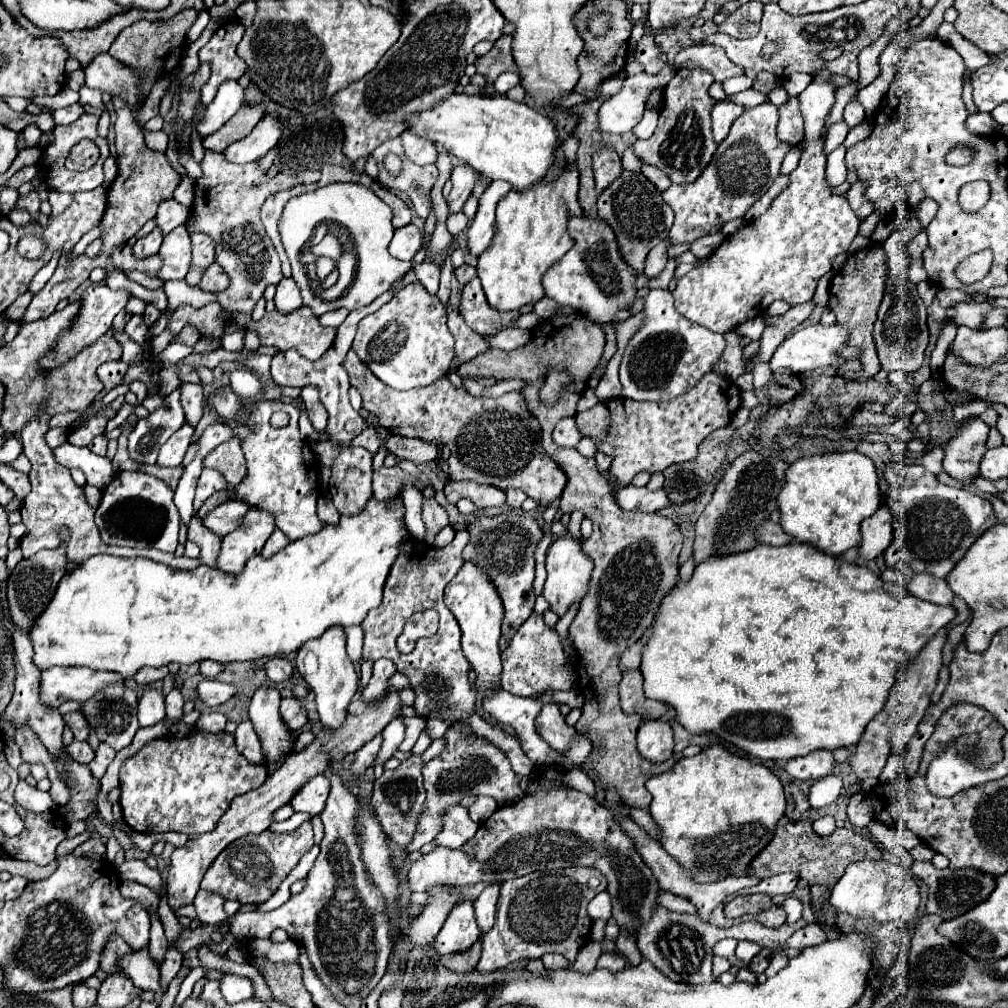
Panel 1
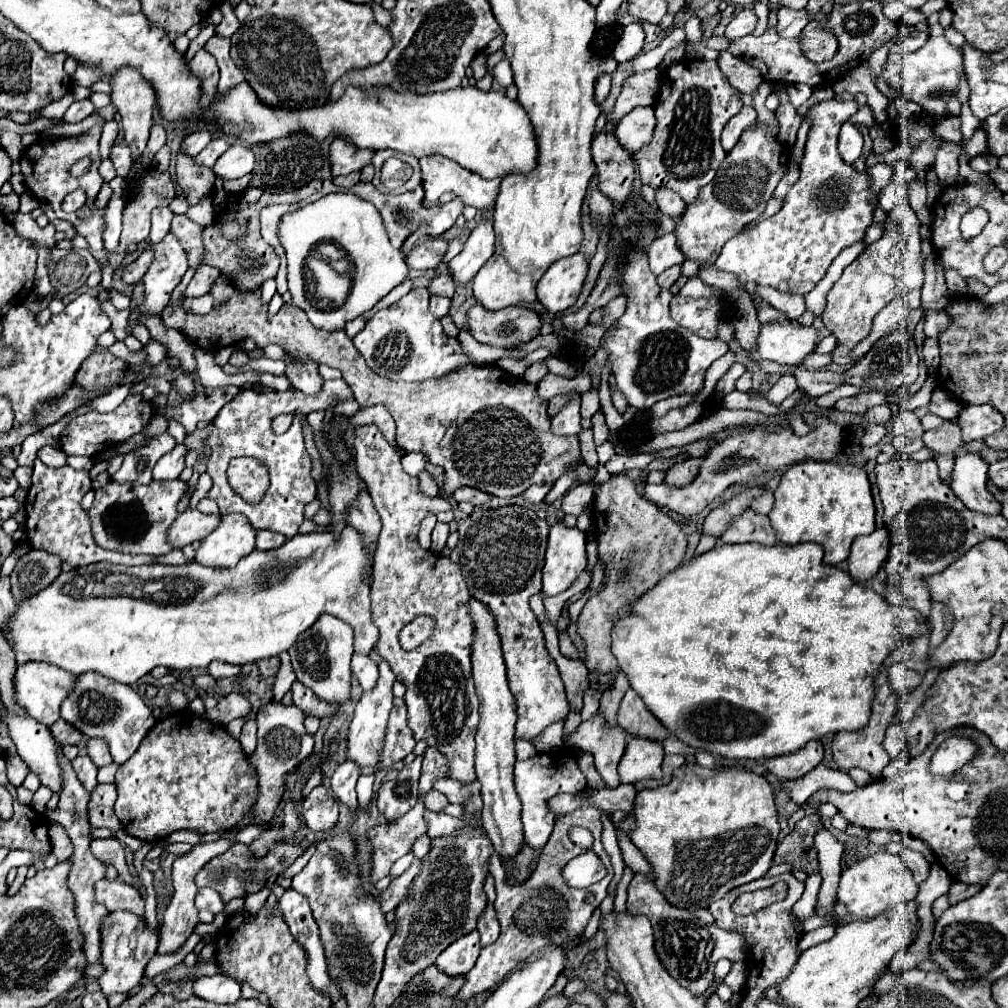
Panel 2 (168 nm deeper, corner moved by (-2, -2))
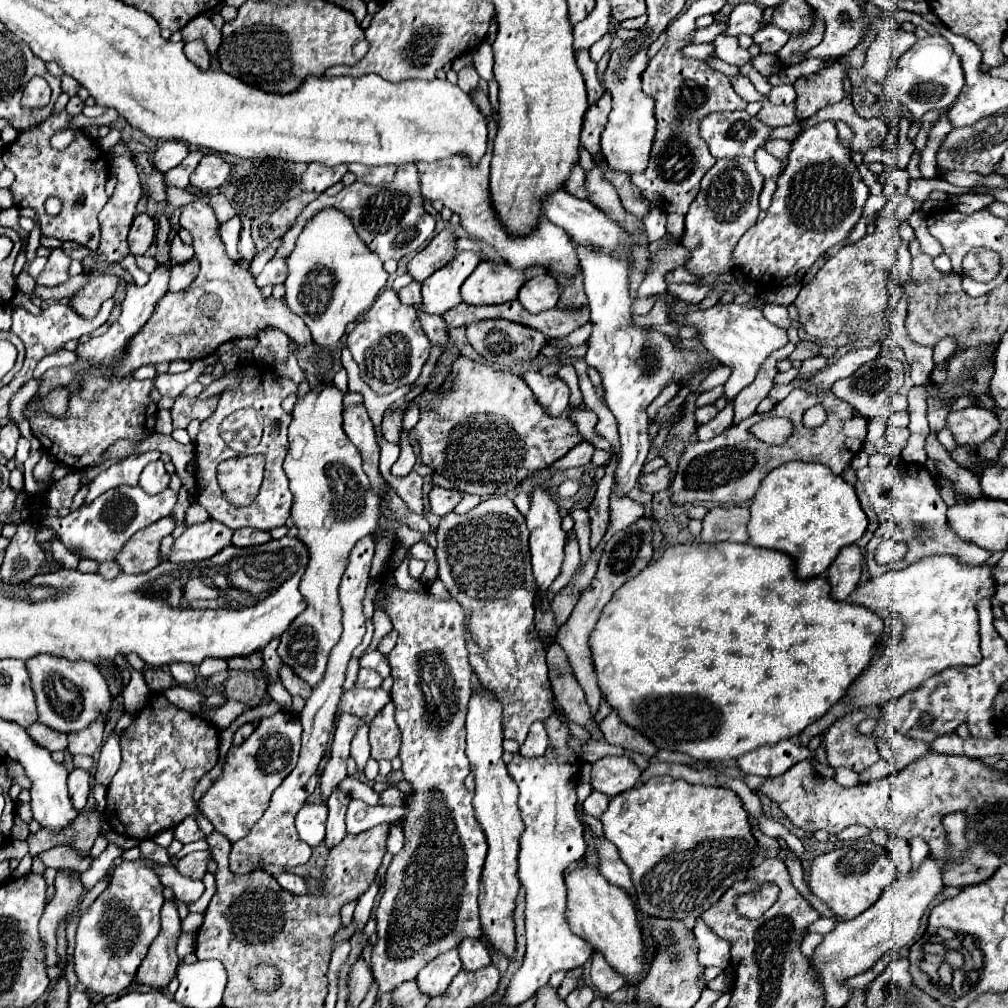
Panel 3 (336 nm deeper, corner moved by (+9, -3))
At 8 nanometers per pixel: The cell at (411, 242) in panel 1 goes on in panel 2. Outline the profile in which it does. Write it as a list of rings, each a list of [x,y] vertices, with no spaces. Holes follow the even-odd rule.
[[[425,239],[421,245],[411,249],[411,253],[405,257],[405,261],[411,269],[419,269],[419,271],[437,269],[437,265],[443,261],[445,251],[447,251],[447,241]]]

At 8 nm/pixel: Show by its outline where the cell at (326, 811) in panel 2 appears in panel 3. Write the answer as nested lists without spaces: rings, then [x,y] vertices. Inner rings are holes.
[[[306,802],[296,814],[296,830],[300,840],[304,840],[310,846],[318,846],[324,840],[326,816],[328,816],[326,804]]]

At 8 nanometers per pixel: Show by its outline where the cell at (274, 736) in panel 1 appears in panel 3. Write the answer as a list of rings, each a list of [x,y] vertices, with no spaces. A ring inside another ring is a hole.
[[[278,712],[270,718],[262,718],[248,740],[228,750],[222,776],[214,780],[210,790],[200,798],[200,810],[214,824],[216,832],[224,834],[230,842],[238,842],[252,830],[252,826],[266,812],[274,788],[296,766],[300,738],[302,726],[298,716],[292,716],[290,712]]]

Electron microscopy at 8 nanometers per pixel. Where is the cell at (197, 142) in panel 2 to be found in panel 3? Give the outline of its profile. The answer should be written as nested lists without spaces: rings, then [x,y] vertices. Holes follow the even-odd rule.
[[[168,140],[154,152],[152,162],[160,172],[168,172],[170,168],[178,166],[186,156],[188,156],[188,148],[184,146],[184,142]]]

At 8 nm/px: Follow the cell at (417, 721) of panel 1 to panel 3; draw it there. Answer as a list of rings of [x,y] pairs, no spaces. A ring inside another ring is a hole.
[[[386,704],[370,722],[370,758],[392,760],[400,750],[400,730],[394,722],[394,704]]]

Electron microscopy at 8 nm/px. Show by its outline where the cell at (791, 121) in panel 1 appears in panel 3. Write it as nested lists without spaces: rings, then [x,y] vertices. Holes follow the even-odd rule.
[[[768,140],[766,148],[768,148],[768,152],[772,152],[772,156],[776,156],[778,160],[782,160],[790,152],[790,142],[788,140]]]

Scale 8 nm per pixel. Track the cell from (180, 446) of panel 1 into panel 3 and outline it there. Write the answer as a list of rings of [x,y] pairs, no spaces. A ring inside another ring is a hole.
[[[156,460],[152,464],[148,464],[142,474],[140,474],[140,486],[148,492],[148,494],[158,494],[164,488],[168,488],[170,482],[170,474],[164,468],[162,460]]]

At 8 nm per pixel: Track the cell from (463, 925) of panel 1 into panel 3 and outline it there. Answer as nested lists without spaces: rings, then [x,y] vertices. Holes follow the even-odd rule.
[[[452,948],[440,956],[436,956],[428,966],[424,966],[416,980],[420,990],[428,996],[440,996],[450,986],[452,978],[462,970],[462,960],[458,956],[458,948]]]

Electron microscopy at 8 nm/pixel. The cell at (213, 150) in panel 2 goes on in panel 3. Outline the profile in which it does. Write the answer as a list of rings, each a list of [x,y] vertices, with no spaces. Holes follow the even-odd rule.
[[[190,152],[176,168],[172,168],[172,170],[168,170],[166,172],[166,182],[170,184],[170,186],[176,186],[176,188],[186,188],[190,182],[190,174],[196,170],[196,166],[198,166],[198,162],[204,158],[204,154],[202,152]]]

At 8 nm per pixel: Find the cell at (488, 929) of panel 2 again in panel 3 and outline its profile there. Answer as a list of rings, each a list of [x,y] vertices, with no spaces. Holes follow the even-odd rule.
[[[474,938],[462,940],[460,946],[458,946],[458,952],[460,952],[460,958],[462,958],[464,970],[478,970],[478,968],[484,968],[492,962],[484,944],[480,940],[474,940]]]

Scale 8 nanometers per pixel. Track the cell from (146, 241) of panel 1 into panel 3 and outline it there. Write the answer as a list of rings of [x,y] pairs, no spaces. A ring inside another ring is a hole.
[[[94,272],[92,278],[90,278],[90,282],[82,290],[76,292],[76,296],[70,300],[70,304],[84,318],[94,318],[96,312],[100,310],[102,302],[114,296],[118,284],[120,284],[120,276]]]

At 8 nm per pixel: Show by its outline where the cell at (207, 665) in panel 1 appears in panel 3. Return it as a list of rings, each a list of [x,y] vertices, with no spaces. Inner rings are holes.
[[[208,658],[208,660],[204,660],[204,662],[200,664],[200,674],[202,674],[204,678],[208,678],[208,676],[212,676],[212,674],[218,674],[218,672],[224,672],[224,670],[228,670],[226,660]]]

